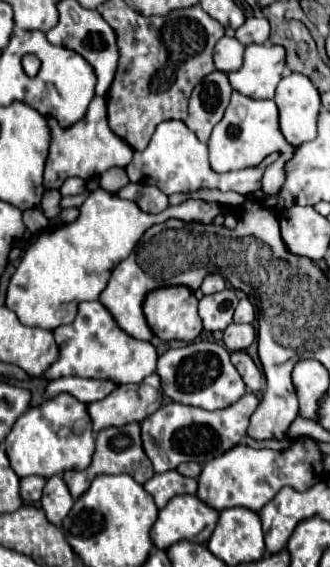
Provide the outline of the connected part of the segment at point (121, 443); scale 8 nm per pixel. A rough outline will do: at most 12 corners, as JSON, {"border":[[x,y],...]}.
{"border":[[140,425],[96,435],[90,467],[66,471],[74,499],[100,473],[126,473],[138,483],[154,475]]}

